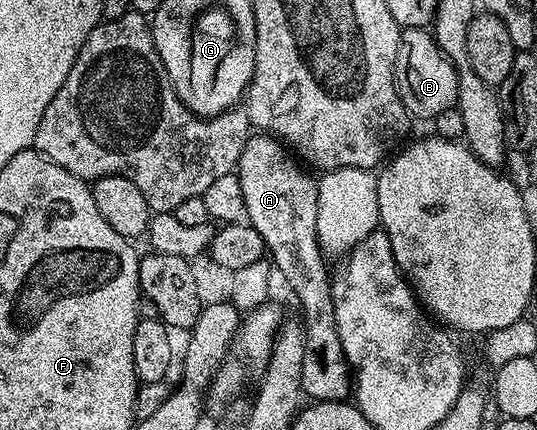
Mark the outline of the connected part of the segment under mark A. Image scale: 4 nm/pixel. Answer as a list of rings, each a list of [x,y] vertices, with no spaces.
[[[264,132],[254,133],[250,137],[239,156],[235,172],[239,176],[239,185],[243,187],[248,225],[263,236],[276,273],[281,273],[282,280],[301,301],[299,310],[306,332],[302,395],[313,402],[348,399],[351,394],[351,371],[333,319],[333,297],[329,288],[331,270],[325,267],[327,258],[317,239],[318,179],[278,139]]]

